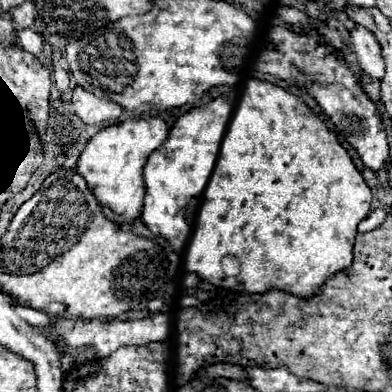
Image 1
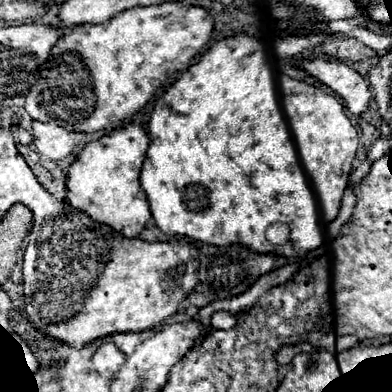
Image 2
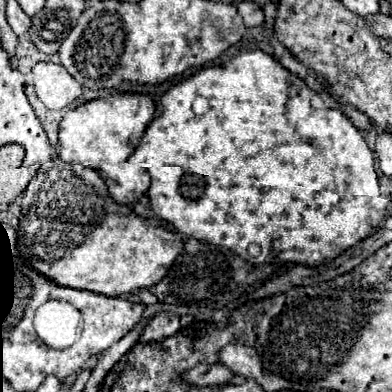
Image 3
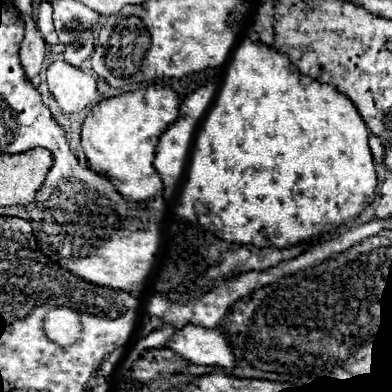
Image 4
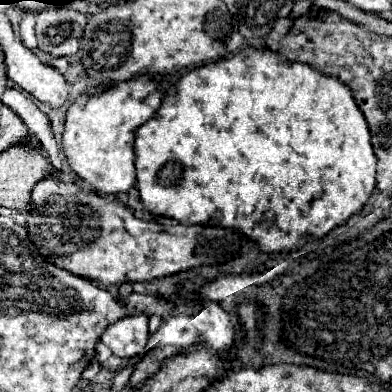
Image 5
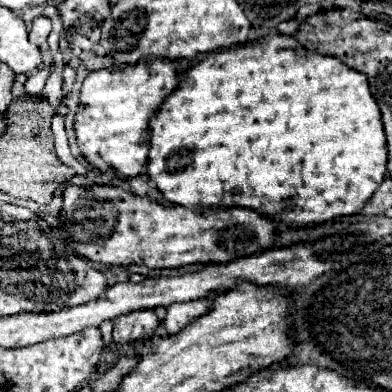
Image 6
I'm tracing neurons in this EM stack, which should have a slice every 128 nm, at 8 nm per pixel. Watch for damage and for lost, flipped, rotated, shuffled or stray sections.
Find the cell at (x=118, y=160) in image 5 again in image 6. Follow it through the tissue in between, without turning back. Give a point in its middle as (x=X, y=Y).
(x=113, y=129)

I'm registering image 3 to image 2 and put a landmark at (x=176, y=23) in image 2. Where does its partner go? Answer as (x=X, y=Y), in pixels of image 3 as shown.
(x=208, y=24)

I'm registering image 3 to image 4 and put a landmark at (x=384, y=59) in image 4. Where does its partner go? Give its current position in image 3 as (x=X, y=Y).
(x=386, y=62)

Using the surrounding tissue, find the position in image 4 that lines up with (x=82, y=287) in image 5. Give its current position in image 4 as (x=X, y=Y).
(x=109, y=285)

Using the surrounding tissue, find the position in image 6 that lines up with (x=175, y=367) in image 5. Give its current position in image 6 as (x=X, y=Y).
(x=165, y=375)

